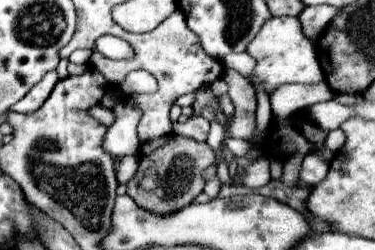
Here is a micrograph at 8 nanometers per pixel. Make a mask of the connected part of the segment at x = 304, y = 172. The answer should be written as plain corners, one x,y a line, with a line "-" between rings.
318,154
304,156
300,166
300,182
316,186
318,182
322,182
322,178
326,178
326,174
328,174
328,164

